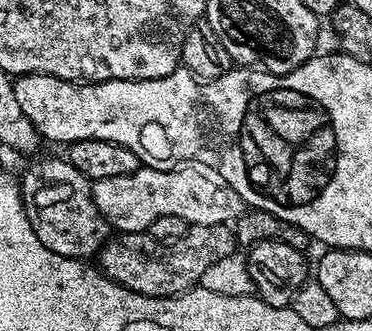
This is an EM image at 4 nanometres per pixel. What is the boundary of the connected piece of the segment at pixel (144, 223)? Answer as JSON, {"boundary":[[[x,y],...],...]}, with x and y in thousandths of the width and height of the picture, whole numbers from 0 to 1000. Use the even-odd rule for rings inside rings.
{"boundary":[[[508,489],[481,492],[462,508],[395,508],[371,505],[355,526],[339,526],[323,538],[269,538],[250,547],[255,622],[296,680],[298,692],[331,701],[392,701],[441,647],[473,647],[473,659],[495,659],[513,677],[613,677],[626,680],[629,668],[651,650],[656,619],[645,586],[624,574],[591,538],[570,502],[546,495],[513,495]]]}

